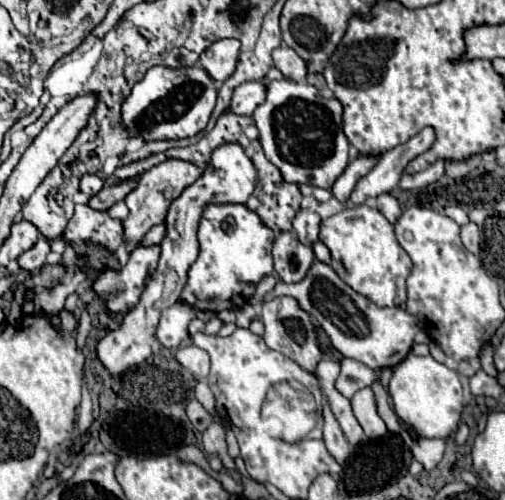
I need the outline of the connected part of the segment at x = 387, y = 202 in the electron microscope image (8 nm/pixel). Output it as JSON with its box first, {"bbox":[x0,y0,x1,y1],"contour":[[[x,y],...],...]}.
{"bbox":[377,194,401,224],"contour":[[[381,194],[379,198],[377,198],[377,210],[393,224],[397,218],[399,218],[399,214],[401,214],[401,208],[399,208],[399,202],[397,202],[397,198],[393,196],[393,194]]]}

